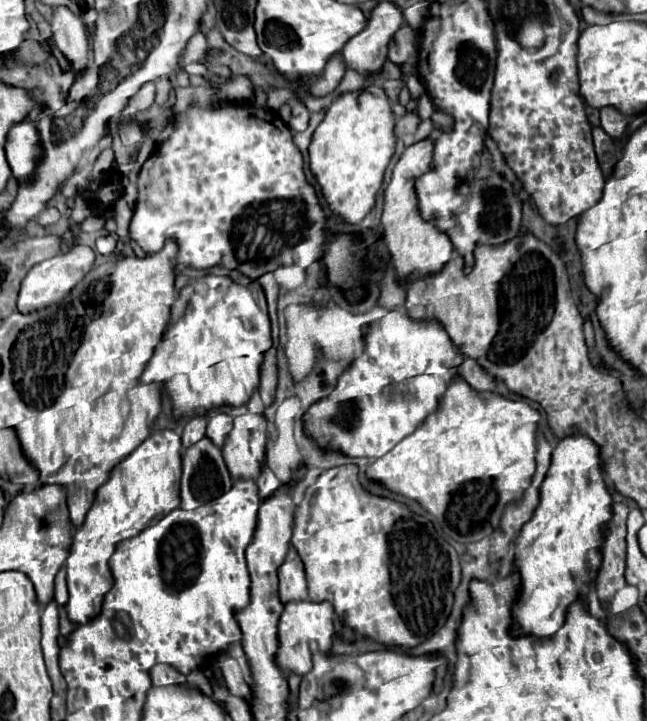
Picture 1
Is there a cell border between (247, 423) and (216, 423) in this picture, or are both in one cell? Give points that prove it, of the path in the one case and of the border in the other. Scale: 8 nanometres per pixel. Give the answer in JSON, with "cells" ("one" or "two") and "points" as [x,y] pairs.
{"cells":"two","points":[[221,447],[224,445],[224,440],[226,439],[226,436],[232,431],[234,418]]}

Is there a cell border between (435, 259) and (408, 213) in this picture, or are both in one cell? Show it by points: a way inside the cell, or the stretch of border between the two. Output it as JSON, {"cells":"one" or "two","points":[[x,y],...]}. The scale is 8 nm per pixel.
{"cells":"one","points":[[431,233]]}

